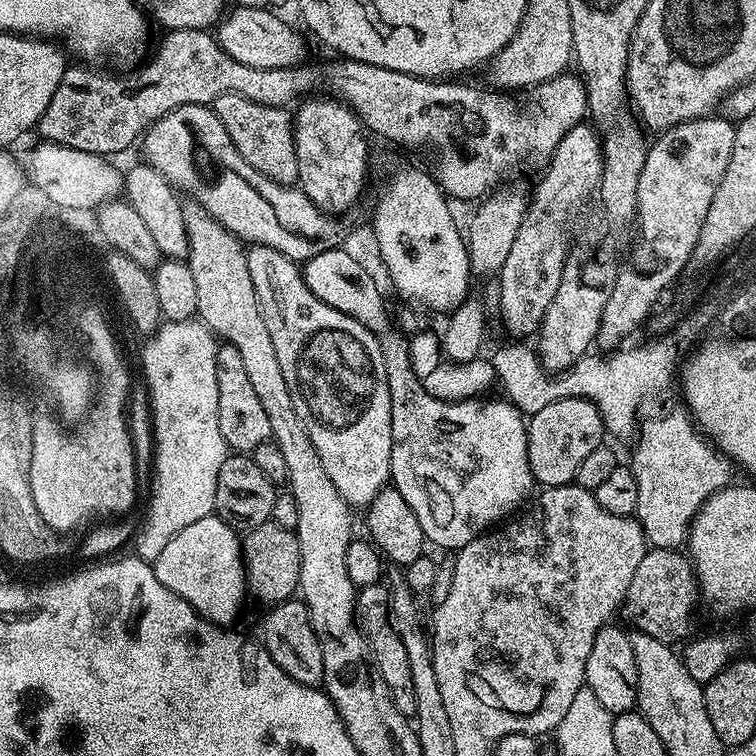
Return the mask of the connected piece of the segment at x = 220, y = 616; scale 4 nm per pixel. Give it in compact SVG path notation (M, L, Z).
M213 514L206 518L198 518L198 522L186 526L186 530L180 531L179 534L174 534L174 538L170 538L168 545L162 549L162 554L158 554L154 567L158 582L162 582L162 586L174 590L178 598L190 602L193 610L214 624L231 625L231 620L239 614L240 607L244 604L244 596L246 600L242 540L237 529L230 527L221 516Z

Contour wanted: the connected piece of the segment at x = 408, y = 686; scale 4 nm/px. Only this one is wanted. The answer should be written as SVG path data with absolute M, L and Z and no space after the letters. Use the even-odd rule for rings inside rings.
M383 583L371 584L365 588L359 589L356 594L356 625L364 635L364 641L368 644L368 654L373 664L376 665L376 673L386 682L390 690L390 698L394 706L398 706L400 713L406 717L415 717L418 701L414 698L414 682L410 675L410 658L406 658L406 646L402 646L402 638L394 634L390 614L388 613L388 594L389 589Z

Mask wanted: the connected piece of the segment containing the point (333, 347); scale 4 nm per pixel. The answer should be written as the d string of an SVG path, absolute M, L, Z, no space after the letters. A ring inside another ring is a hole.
M261 244L251 245L247 254L262 322L266 322L270 342L274 342L274 355L282 369L282 378L286 378L290 402L294 402L294 410L298 410L298 418L302 426L306 426L306 434L310 434L310 442L314 442L314 450L318 450L318 458L322 458L322 466L338 494L342 494L350 506L367 506L385 488L392 475L390 386L386 366L382 366L382 350L374 334L370 334L362 322L350 318L342 310L334 310L334 306L326 306L322 298L313 294L304 282L297 261Z

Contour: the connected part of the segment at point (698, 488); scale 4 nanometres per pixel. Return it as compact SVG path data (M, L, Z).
M683 407L680 408L665 416L652 416L649 420L639 421L640 441L637 442L630 461L634 482L638 486L638 506L634 519L642 526L644 536L653 548L679 549L688 539L688 525L692 523L698 510L719 488L728 487L734 480L732 461L718 451L716 445L697 427L691 415Z

